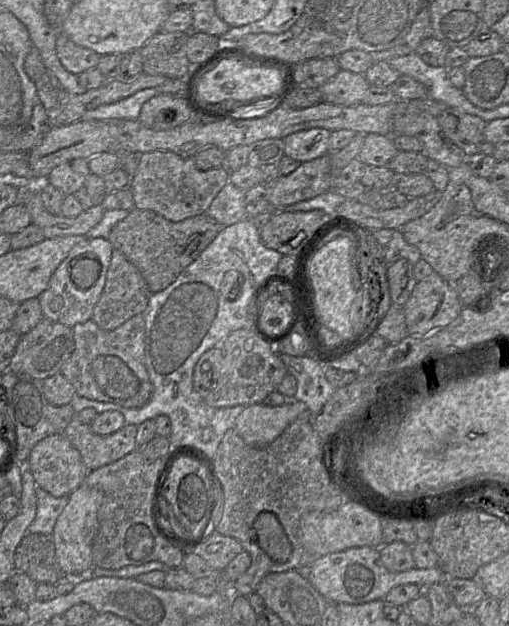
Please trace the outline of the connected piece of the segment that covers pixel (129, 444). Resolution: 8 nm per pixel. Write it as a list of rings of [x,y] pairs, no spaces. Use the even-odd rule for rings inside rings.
[[[75,413],[63,434],[78,450],[91,472],[135,451],[138,448],[137,429],[137,425],[127,424],[112,434],[99,435],[93,432],[90,424],[82,423]]]

